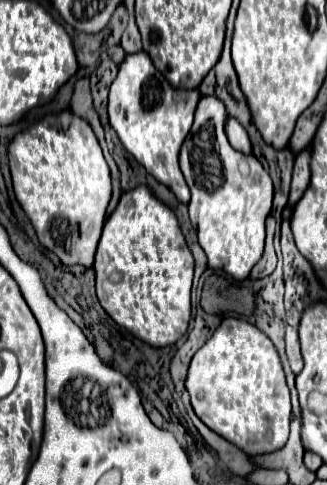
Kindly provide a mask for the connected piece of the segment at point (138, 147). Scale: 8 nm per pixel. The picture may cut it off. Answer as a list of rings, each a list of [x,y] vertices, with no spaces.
[[[147,52],[125,56],[119,74],[109,90],[109,122],[129,154],[161,184],[165,184],[179,202],[189,202],[189,186],[179,168],[179,150],[193,124],[193,112],[199,96],[195,90],[173,88],[153,66]]]

